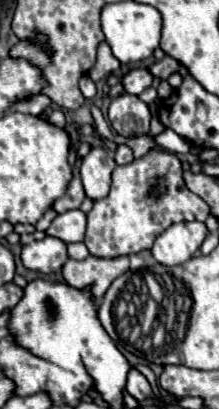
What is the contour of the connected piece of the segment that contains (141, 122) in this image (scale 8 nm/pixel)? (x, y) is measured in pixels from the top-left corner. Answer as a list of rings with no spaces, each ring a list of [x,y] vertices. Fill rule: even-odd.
[[[120,94],[112,100],[108,118],[112,128],[122,136],[142,136],[150,130],[150,108],[138,96]]]

